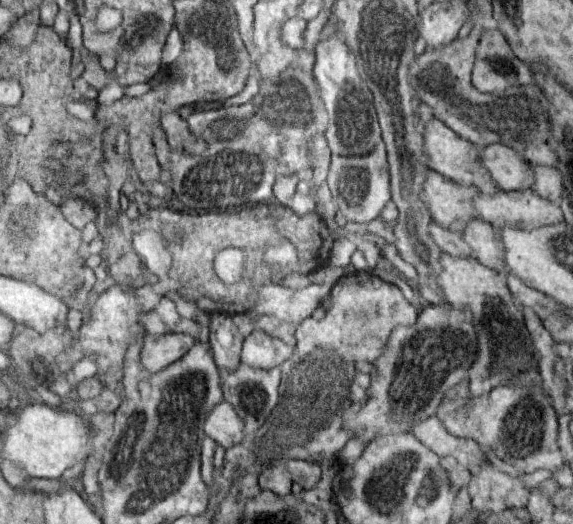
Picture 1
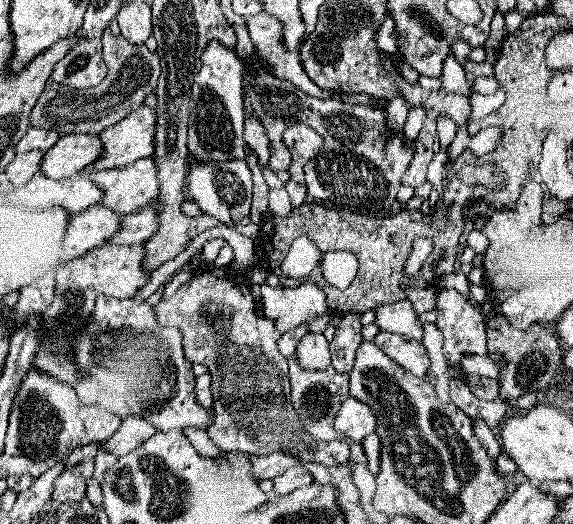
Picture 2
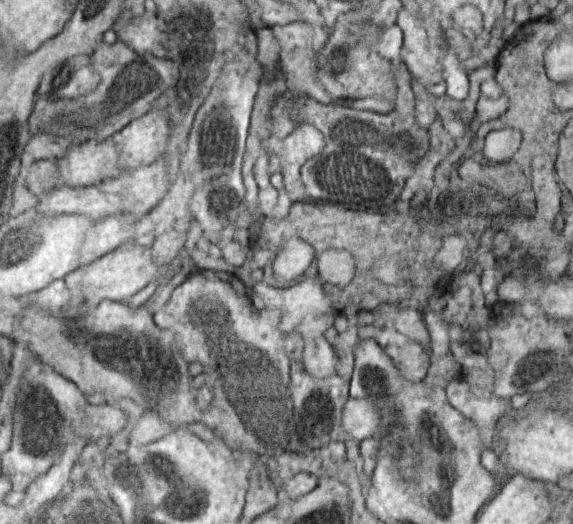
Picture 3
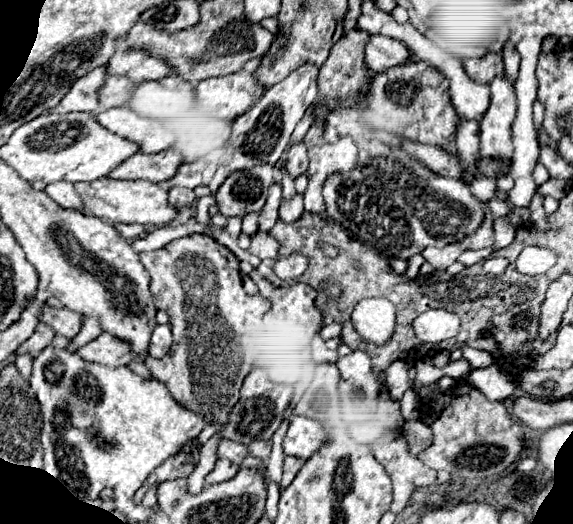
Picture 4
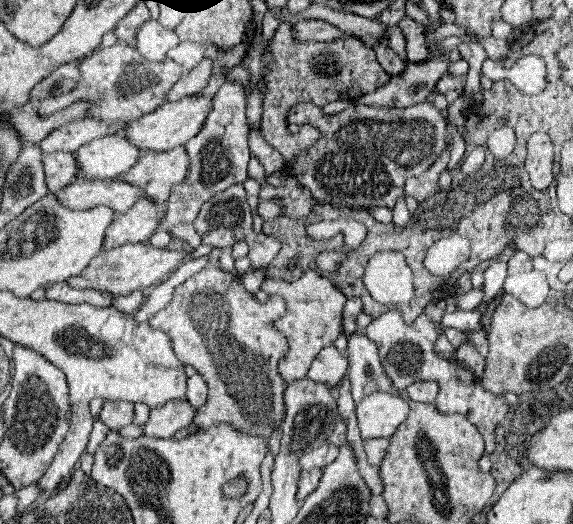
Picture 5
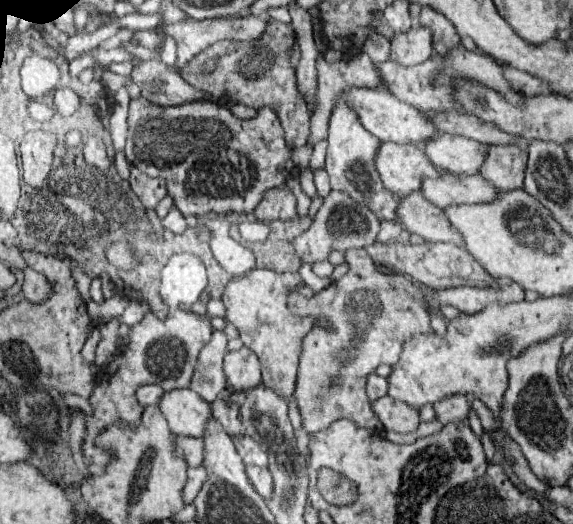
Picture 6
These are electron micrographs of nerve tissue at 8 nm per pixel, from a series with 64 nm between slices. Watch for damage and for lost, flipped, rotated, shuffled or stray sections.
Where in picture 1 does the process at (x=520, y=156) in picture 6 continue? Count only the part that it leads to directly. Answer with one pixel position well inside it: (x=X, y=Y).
(x=547, y=181)

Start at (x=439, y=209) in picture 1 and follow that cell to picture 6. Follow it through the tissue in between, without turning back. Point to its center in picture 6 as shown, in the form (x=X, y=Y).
(x=400, y=166)

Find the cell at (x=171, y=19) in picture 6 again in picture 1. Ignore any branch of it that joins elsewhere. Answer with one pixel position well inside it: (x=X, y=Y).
(x=214, y=65)

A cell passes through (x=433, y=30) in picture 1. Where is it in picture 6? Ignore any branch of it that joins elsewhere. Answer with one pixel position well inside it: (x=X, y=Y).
(x=413, y=47)

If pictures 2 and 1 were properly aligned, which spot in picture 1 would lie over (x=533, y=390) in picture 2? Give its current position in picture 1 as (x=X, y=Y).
(x=42, y=389)

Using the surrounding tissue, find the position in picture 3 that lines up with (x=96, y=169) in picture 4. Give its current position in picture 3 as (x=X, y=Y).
(x=77, y=255)

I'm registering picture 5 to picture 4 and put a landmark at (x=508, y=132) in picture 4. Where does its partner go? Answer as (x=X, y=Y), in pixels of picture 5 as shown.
(x=426, y=49)

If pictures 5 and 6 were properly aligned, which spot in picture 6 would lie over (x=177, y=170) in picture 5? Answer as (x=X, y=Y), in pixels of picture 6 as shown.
(x=395, y=170)

